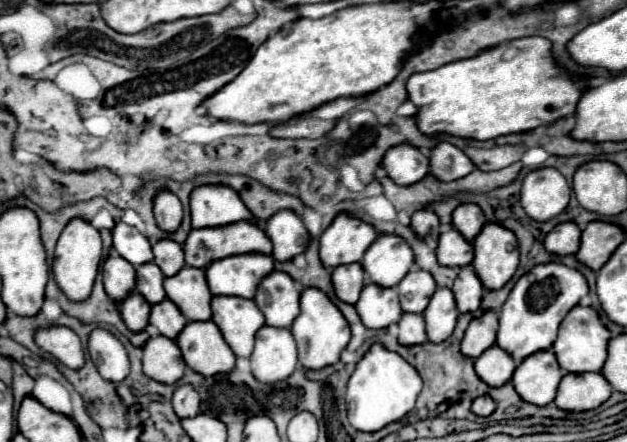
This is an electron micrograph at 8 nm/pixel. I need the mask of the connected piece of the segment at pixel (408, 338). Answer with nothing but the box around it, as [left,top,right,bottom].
[399,314,427,346]

